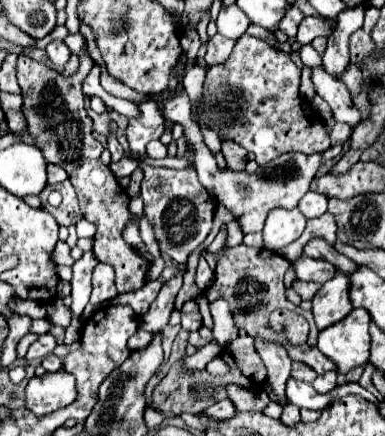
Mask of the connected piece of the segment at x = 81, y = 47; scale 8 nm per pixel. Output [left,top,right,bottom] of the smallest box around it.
[64,34,90,56]

